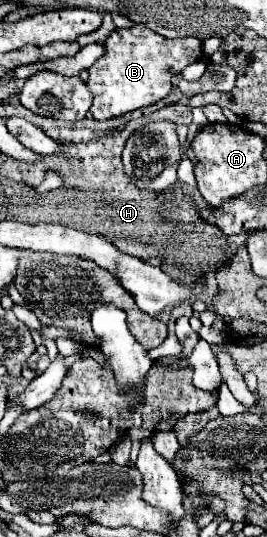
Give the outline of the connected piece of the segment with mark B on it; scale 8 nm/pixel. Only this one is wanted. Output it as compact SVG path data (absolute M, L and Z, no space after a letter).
M136 25L130 29L114 29L112 35L106 39L106 53L100 57L90 69L90 79L86 81L88 91L94 95L94 103L90 107L90 113L96 119L112 119L126 115L134 109L148 107L164 99L172 89L172 77L178 75L184 67L188 67L194 61L202 59L202 41L194 37L182 37L182 39L166 39L154 31L150 31L144 25Z

